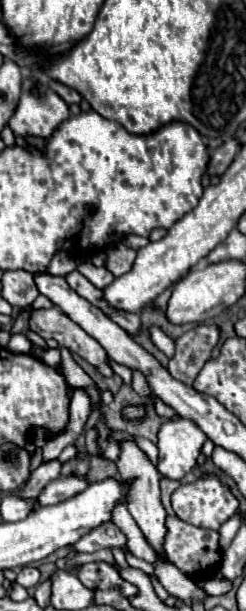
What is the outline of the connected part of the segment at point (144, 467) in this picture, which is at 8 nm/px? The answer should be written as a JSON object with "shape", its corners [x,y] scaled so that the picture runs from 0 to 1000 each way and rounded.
{"shape":[[[504,725],[496,728],[496,741],[488,741],[488,751],[480,751],[472,761],[480,761],[480,771],[488,771],[496,784],[537,787],[528,791],[528,817],[512,817],[528,843],[561,856],[585,882],[634,902],[642,918],[691,918],[675,902],[667,902],[667,882],[675,882],[683,863],[675,863],[675,833],[650,820],[650,777],[634,771],[634,764],[593,751],[593,745],[561,735],[553,725]]]}

